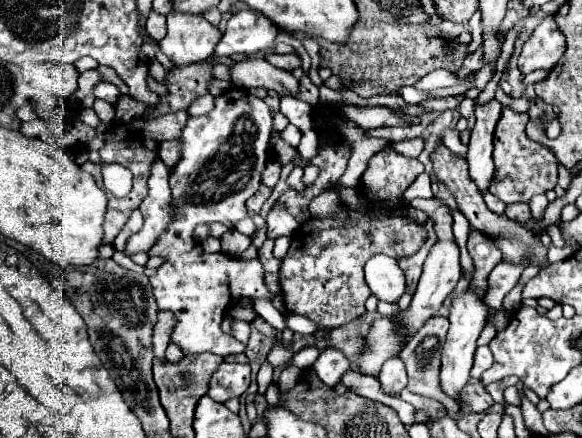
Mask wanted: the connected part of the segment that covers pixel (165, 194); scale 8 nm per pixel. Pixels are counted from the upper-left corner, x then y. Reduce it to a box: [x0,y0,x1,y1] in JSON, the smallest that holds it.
[126,160,174,254]

